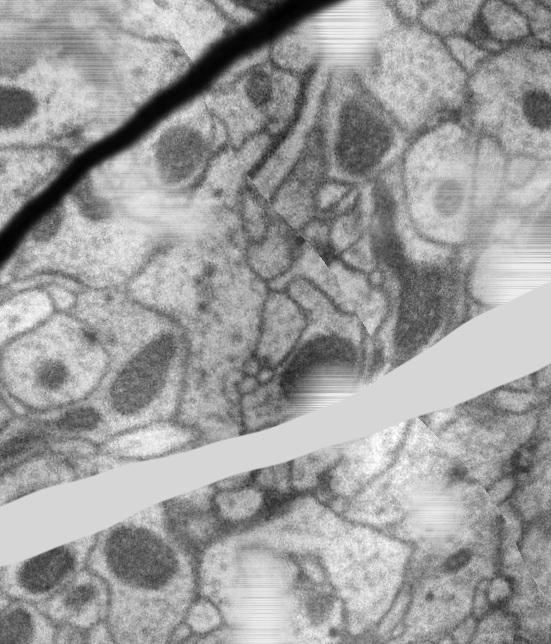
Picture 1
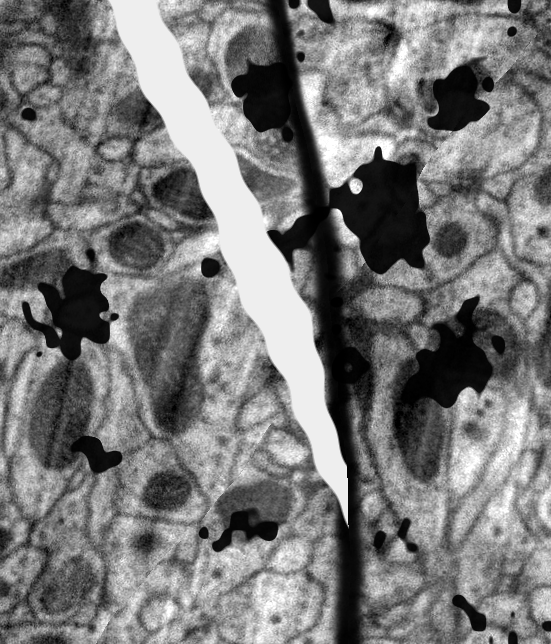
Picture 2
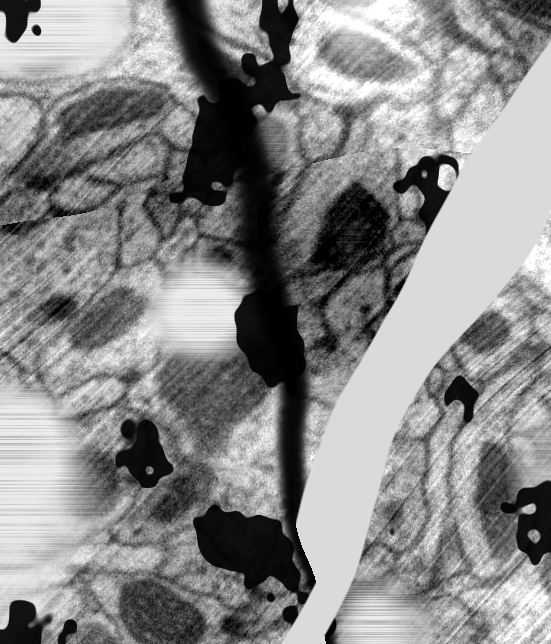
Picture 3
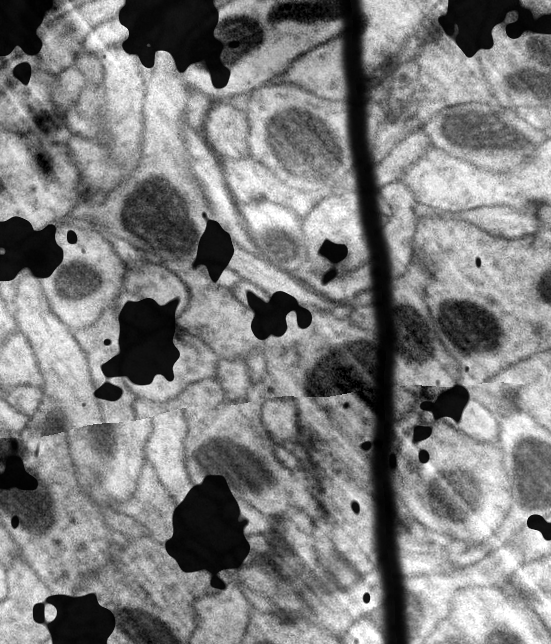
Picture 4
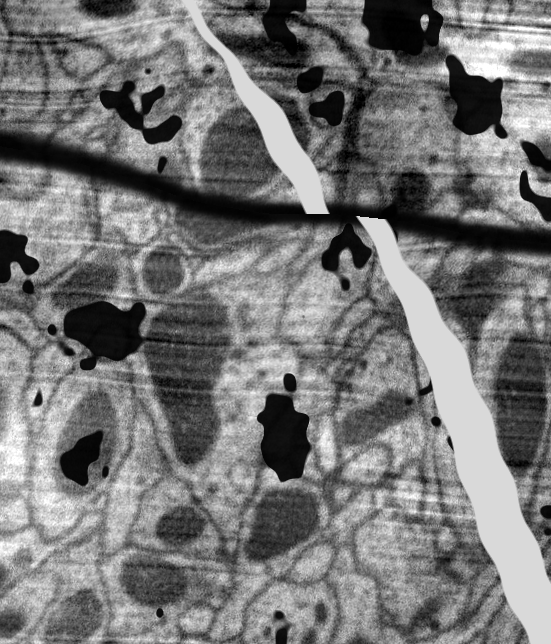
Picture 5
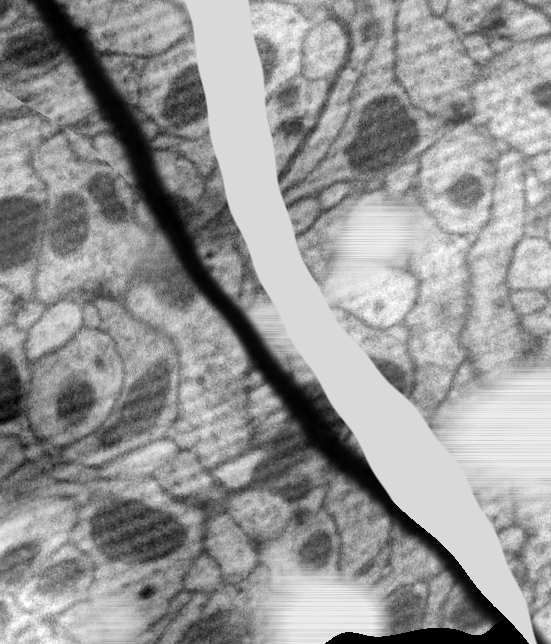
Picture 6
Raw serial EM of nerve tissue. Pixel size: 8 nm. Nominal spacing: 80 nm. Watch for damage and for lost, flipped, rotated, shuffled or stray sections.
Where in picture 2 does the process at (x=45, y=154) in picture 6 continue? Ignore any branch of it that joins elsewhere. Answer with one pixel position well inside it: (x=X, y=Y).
(x=30, y=286)

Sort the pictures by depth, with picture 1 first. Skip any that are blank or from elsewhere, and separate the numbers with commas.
1, 6, 4, 3, 5, 2

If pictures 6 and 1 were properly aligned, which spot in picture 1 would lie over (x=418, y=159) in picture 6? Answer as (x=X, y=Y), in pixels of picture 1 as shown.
(x=397, y=164)

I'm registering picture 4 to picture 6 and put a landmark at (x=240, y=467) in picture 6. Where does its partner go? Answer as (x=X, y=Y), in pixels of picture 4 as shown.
(x=341, y=566)

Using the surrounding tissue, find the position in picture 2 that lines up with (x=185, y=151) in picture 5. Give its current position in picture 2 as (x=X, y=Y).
(x=212, y=58)

